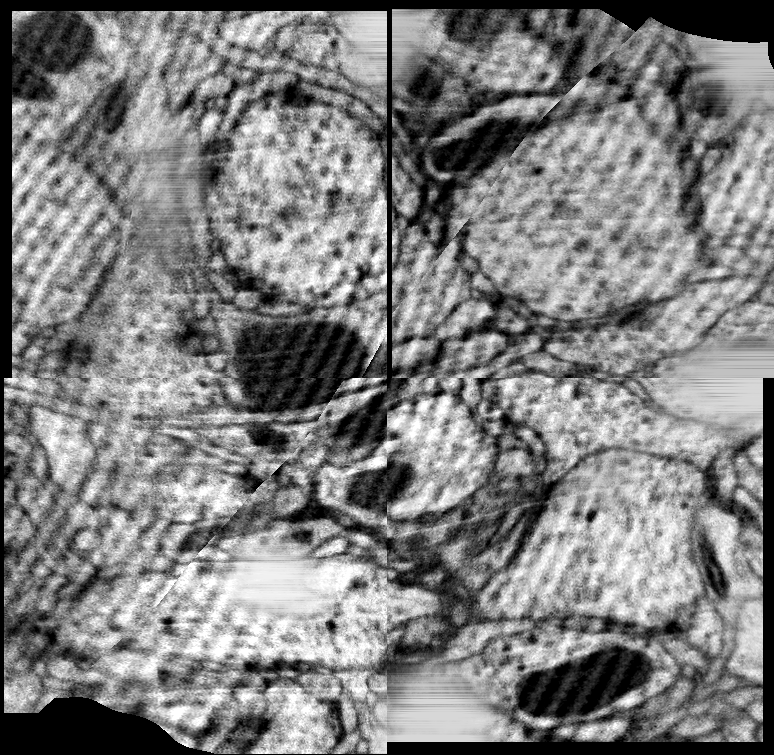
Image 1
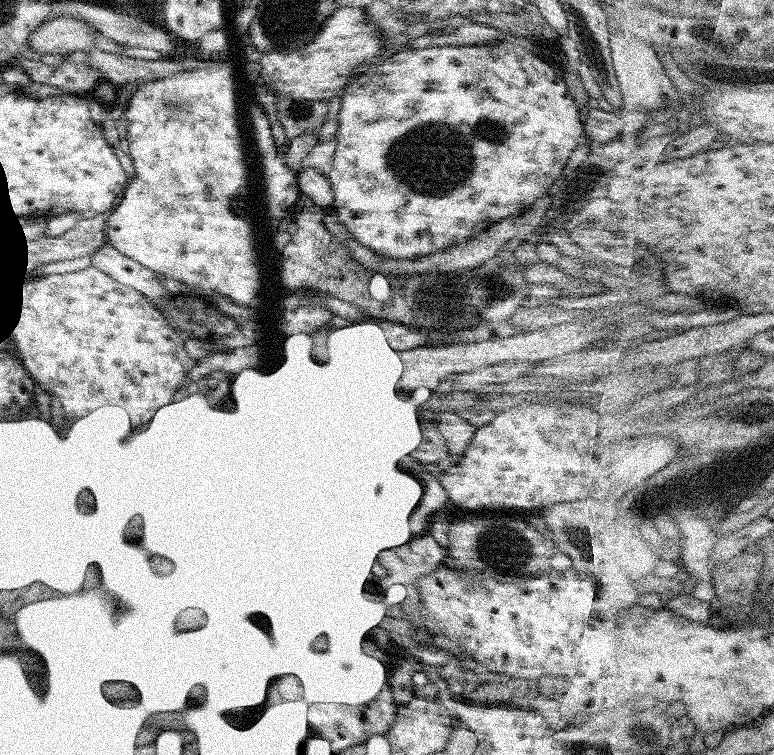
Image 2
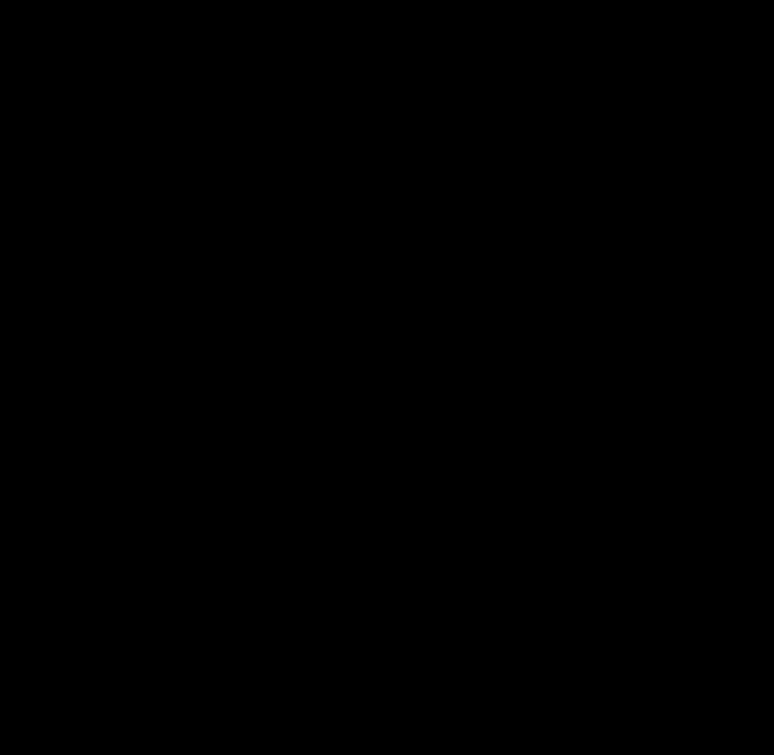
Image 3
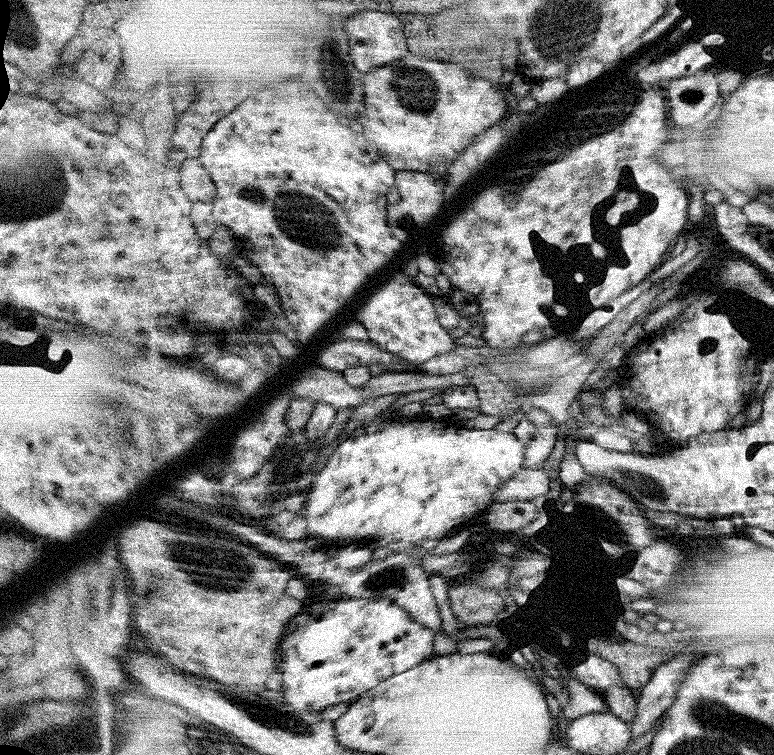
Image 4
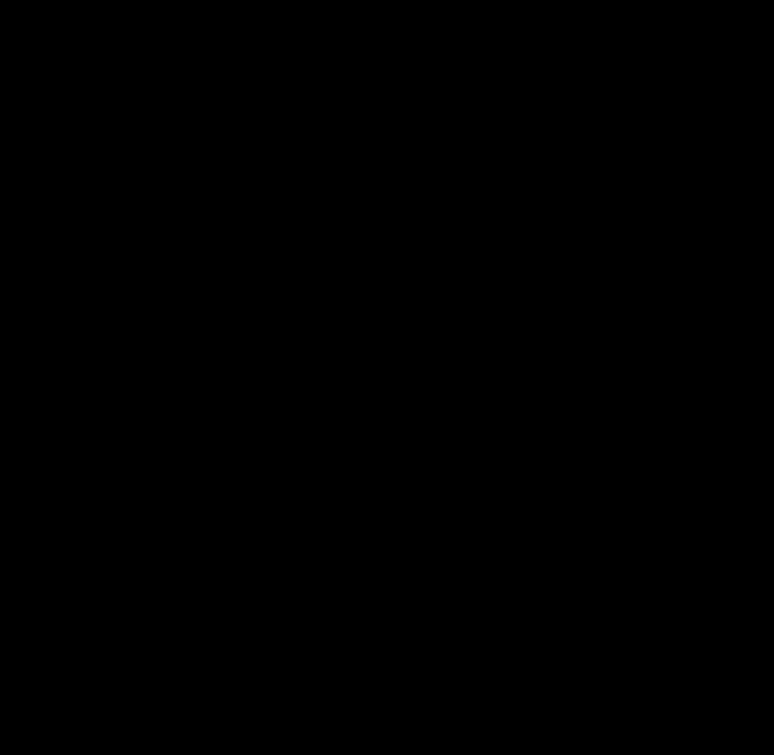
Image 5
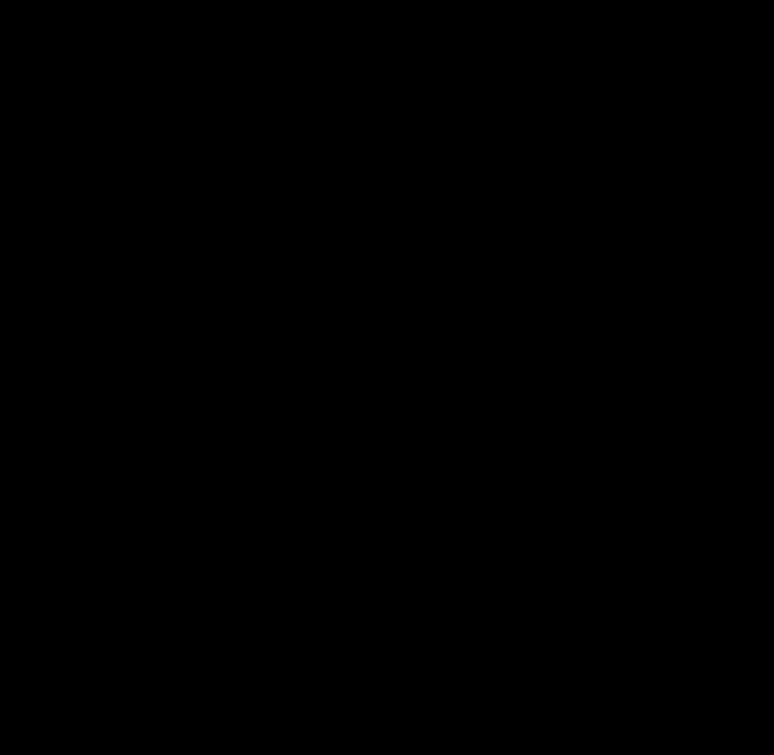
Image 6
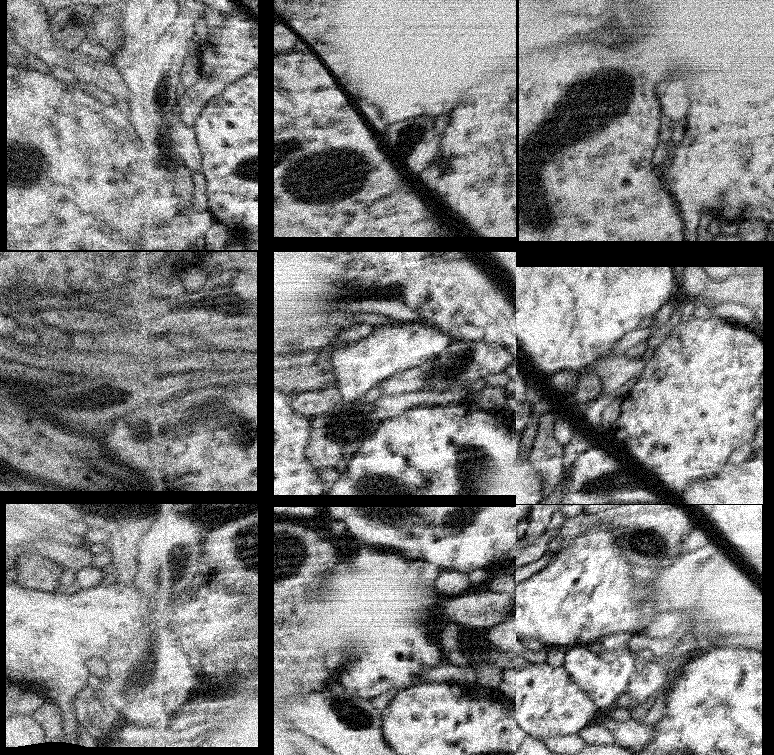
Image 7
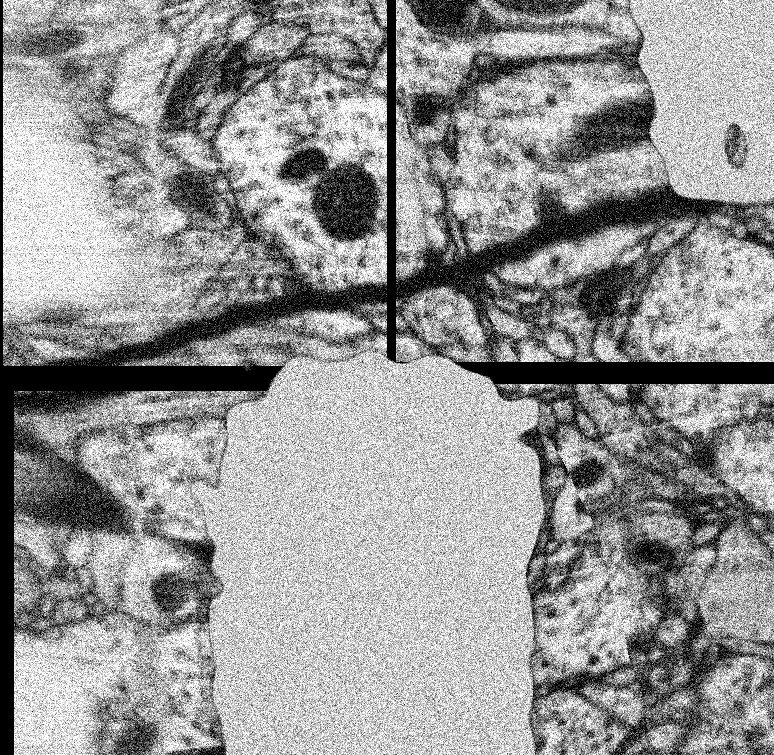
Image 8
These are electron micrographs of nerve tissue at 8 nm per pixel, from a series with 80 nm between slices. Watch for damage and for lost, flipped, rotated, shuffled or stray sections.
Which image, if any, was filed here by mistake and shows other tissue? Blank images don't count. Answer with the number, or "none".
none

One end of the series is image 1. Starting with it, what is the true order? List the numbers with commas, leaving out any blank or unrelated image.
1, 2, 8, 7, 4

